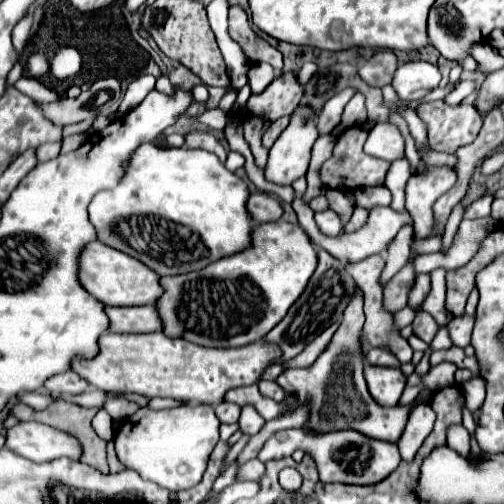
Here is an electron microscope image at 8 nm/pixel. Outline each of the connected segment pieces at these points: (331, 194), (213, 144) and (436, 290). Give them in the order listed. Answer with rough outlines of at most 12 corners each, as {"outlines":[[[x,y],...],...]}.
{"outlines":[[[328,190],[330,208],[342,216],[346,224],[354,204],[340,190]],[[212,132],[186,134],[188,148],[214,152],[222,162],[226,150]],[[446,270],[430,274],[430,294],[422,308],[440,327],[451,315],[446,310]]]}

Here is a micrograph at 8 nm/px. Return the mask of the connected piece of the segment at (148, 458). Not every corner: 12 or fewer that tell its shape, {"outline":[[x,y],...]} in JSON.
{"outline":[[212,406],[140,408],[116,432],[120,462],[170,492],[202,480]]}

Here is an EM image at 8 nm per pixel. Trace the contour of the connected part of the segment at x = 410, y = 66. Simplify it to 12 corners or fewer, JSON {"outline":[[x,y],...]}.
{"outline":[[434,64],[398,66],[392,86],[402,100],[422,100],[438,88]]}

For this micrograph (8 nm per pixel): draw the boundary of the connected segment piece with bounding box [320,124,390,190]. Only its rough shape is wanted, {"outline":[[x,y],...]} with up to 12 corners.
{"outline":[[350,126],[320,168],[326,188],[384,184],[388,168],[362,146],[368,132]]}

